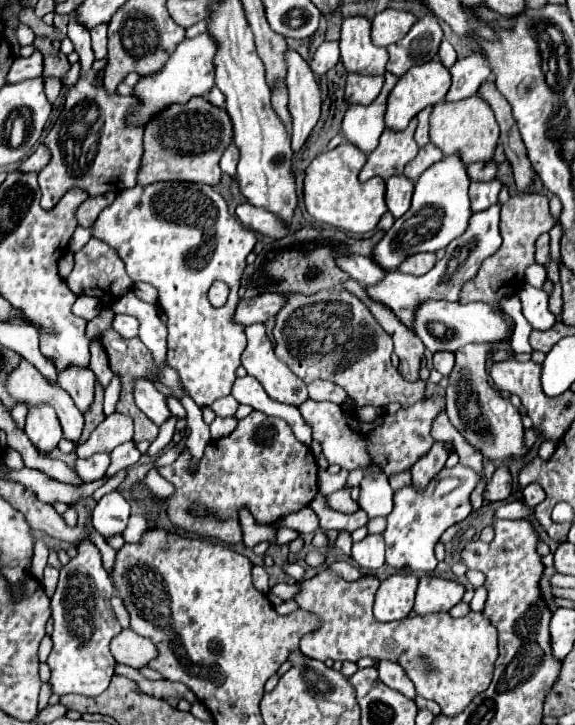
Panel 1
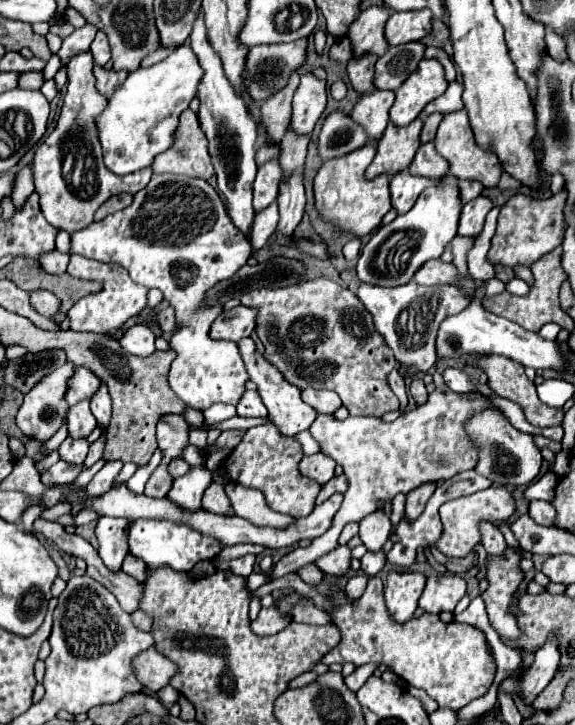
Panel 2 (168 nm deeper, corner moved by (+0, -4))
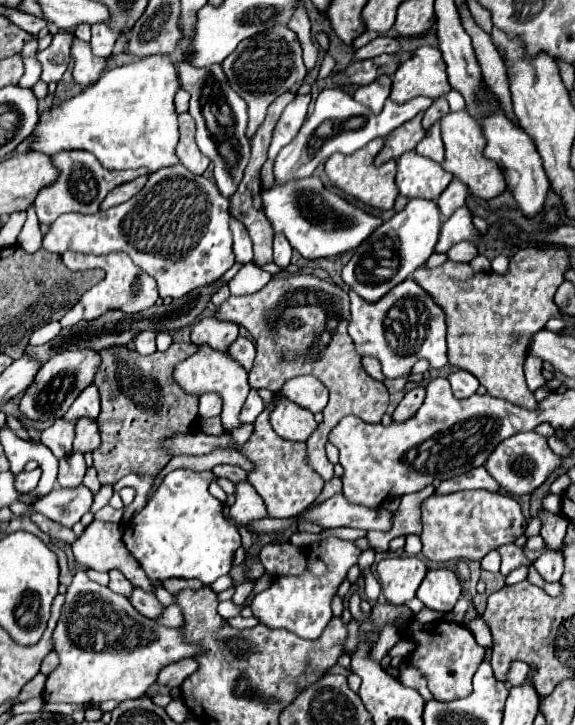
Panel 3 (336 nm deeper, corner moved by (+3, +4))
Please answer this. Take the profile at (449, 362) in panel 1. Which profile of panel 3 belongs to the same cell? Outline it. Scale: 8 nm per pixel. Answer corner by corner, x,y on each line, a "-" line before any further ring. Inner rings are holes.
454,371
450,377
448,377
450,385
452,385
452,393
456,399
466,399
470,395
476,393
478,389
478,381
474,379
474,375
466,373
466,371

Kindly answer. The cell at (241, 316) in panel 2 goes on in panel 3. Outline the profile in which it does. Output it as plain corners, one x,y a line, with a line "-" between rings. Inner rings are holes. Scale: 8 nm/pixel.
204,317
192,325
190,339
194,345
208,345
216,351
226,351
226,347
238,337
238,325
216,321
210,317

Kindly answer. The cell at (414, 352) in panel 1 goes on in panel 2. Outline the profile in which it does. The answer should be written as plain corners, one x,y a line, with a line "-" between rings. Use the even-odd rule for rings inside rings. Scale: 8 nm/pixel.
413,377
413,379
411,379
411,385
409,385
409,391
411,391
413,399
417,401
417,405
425,403
425,399
427,399
427,389
425,389
425,385
423,385
423,381
421,381
419,377

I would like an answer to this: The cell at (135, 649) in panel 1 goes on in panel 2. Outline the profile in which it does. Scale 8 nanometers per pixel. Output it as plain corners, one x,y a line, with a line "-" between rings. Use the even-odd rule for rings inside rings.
149,647
149,651
145,649
133,657
133,673
143,683
143,687
157,693
169,683
173,673
177,673
177,665
159,655
155,647

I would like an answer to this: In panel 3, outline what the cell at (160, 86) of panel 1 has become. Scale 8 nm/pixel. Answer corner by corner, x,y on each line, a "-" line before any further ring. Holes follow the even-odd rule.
152,55
138,59
130,65
114,67
104,73
94,85
86,87
72,99
62,101
40,113
40,121
34,129
30,151
60,153
60,151
90,151
106,169
138,169
146,167
150,173
178,163
178,113
174,109
174,95
178,91
178,77
174,63
168,55

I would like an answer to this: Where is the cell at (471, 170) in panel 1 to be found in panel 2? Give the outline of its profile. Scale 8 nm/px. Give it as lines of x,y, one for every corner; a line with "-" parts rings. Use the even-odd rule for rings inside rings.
469,179
459,181
459,191
461,191
461,199
463,199
463,203
467,203
467,201
475,199
477,195
481,195
483,189
485,189
485,187
483,187
479,181
469,181

